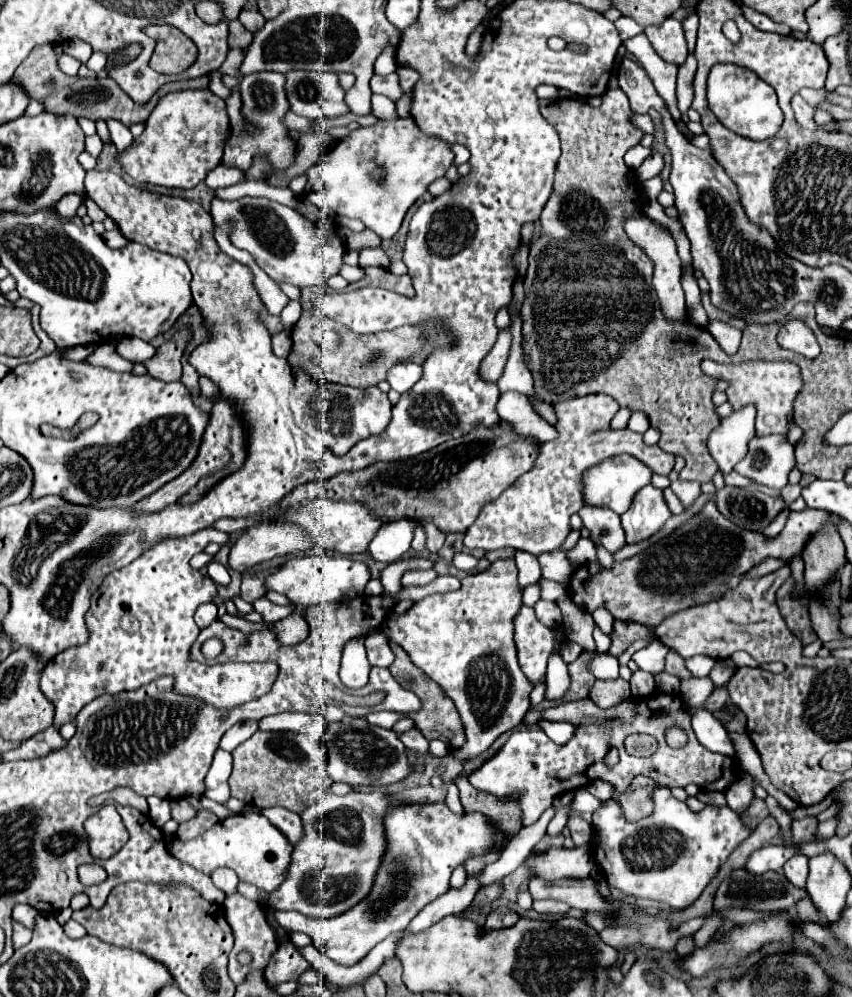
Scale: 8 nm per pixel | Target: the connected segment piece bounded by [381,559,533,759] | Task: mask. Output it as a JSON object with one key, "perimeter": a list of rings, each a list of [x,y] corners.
{"perimeter":[[[507,559],[495,561],[483,573],[465,577],[459,591],[429,595],[423,601],[415,603],[403,617],[389,615],[385,619],[385,625],[381,625],[381,631],[385,631],[391,641],[401,645],[409,653],[411,661],[437,685],[441,685],[441,689],[453,699],[467,735],[467,743],[451,753],[457,759],[471,759],[481,755],[501,733],[519,725],[529,711],[529,693],[533,691],[533,685],[529,685],[529,679],[525,677],[525,673],[521,673],[521,667],[517,663],[517,649],[513,643],[513,619],[519,613],[519,607],[521,591],[517,585],[517,567],[513,559]]]}

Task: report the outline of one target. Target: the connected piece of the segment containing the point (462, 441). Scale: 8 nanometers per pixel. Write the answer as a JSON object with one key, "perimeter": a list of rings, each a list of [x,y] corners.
{"perimeter":[[[501,421],[497,427],[477,427],[465,437],[445,441],[417,457],[405,459],[405,461],[391,461],[391,463],[373,463],[365,469],[359,469],[357,473],[341,473],[327,481],[321,481],[321,485],[327,489],[329,499],[339,501],[361,501],[373,509],[375,517],[381,517],[381,521],[427,521],[433,523],[443,533],[463,533],[467,527],[477,519],[481,507],[493,499],[497,499],[517,477],[527,473],[533,467],[535,453],[537,453],[537,441],[533,437],[517,435],[509,423]]]}

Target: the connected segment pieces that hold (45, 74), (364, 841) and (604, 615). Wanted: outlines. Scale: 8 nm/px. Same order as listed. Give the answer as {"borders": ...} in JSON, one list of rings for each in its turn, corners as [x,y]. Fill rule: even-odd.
{"borders":[[[[39,47],[35,49],[25,61],[23,65],[15,71],[13,75],[15,81],[19,81],[27,93],[31,95],[31,99],[37,99],[45,105],[47,111],[57,113],[57,115],[75,115],[75,117],[87,117],[91,121],[97,119],[117,119],[123,125],[133,125],[133,123],[143,123],[149,119],[151,111],[155,109],[157,101],[171,93],[171,91],[181,91],[181,89],[207,89],[209,87],[209,77],[199,77],[193,81],[175,81],[175,83],[167,83],[163,89],[159,89],[145,105],[137,105],[131,97],[127,97],[127,93],[113,81],[113,79],[93,79],[91,83],[77,83],[77,77],[65,77],[65,73],[57,67],[57,55],[51,51],[51,47]]],[[[351,791],[343,797],[331,797],[307,807],[301,813],[303,837],[291,853],[285,881],[269,895],[269,905],[277,911],[297,911],[307,917],[335,917],[345,913],[343,901],[351,901],[353,907],[365,899],[385,853],[383,815],[391,805],[401,805],[401,801],[391,801],[389,795],[379,791]],[[319,873],[333,877],[335,881],[323,881]]],[[[595,609],[595,611],[593,611],[593,619],[595,619],[595,623],[599,625],[599,629],[601,629],[605,635],[609,635],[609,633],[611,633],[613,617],[611,617],[605,609]]]]}

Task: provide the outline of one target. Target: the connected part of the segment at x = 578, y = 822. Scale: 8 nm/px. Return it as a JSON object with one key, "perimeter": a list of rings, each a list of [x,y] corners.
{"perimeter":[[[573,815],[573,817],[569,817],[567,825],[571,829],[571,839],[575,841],[575,845],[587,845],[589,843],[589,839],[591,839],[591,825],[585,819]]]}

